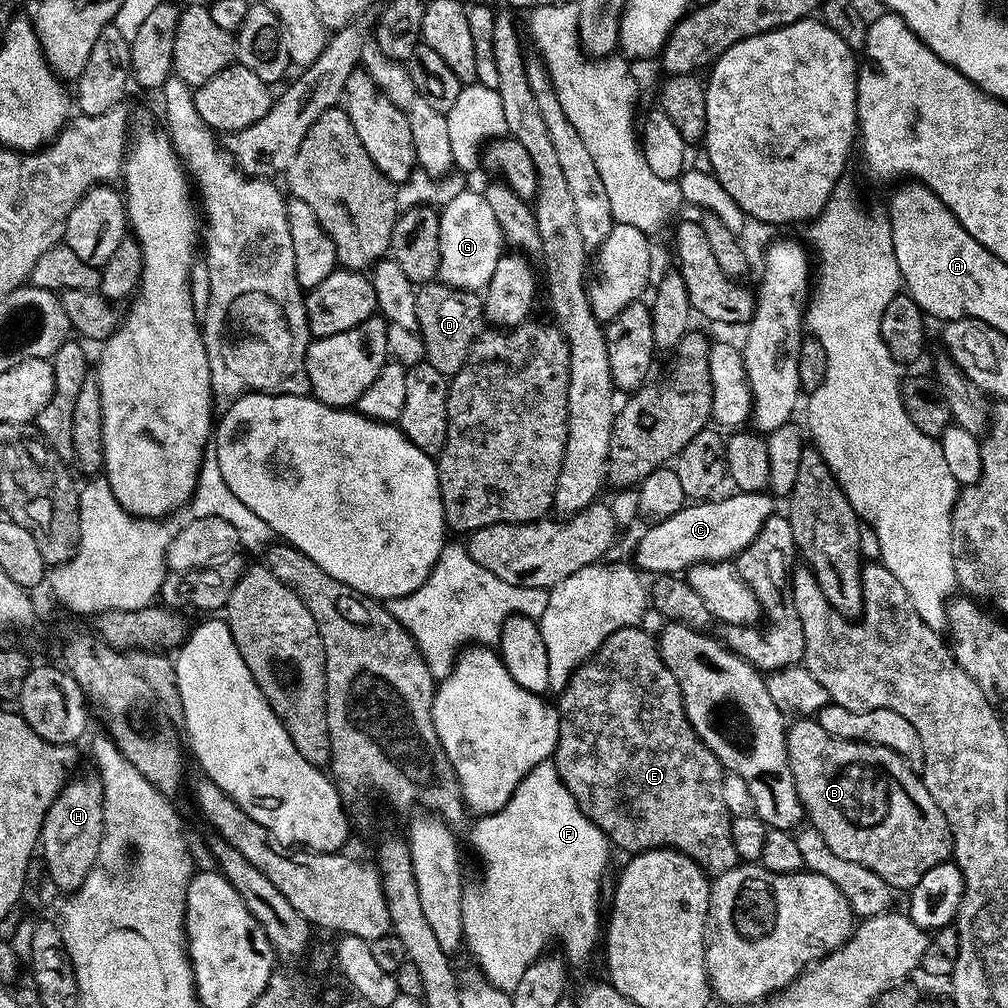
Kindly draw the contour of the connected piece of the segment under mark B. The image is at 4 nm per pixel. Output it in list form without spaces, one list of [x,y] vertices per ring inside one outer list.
[[[800,718],[795,722],[797,724],[793,728],[791,725],[787,729],[786,735],[788,738],[788,761],[794,774],[796,789],[804,804],[807,817],[810,819],[811,827],[816,828],[818,834],[822,834],[822,838],[826,838],[826,846],[830,846],[830,850],[834,850],[834,854],[838,854],[850,862],[858,862],[862,866],[866,866],[866,870],[874,870],[874,874],[878,874],[878,878],[886,881],[893,890],[912,889],[920,881],[922,874],[926,874],[926,870],[945,863],[953,855],[952,827],[948,824],[946,814],[940,809],[938,802],[934,802],[930,790],[926,790],[917,769],[909,764],[903,756],[899,756],[897,752],[886,746],[863,744],[861,740],[844,740],[840,736],[833,736],[831,732],[822,730],[819,719],[816,718]]]

